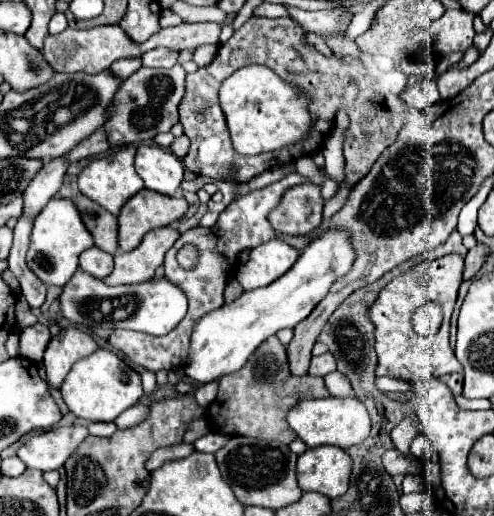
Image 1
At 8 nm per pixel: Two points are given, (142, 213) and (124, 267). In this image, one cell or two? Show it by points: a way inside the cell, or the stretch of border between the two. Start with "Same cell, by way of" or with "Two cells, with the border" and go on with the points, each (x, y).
Two cells, with the border (118, 250), (124, 252), (133, 251), (133, 249), (136, 249), (141, 244), (143, 237), (150, 230), (166, 227), (167, 225), (175, 225)

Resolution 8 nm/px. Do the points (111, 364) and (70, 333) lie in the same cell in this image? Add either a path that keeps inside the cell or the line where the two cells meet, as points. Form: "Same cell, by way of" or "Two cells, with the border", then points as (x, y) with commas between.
Two cells, with the border (60, 388), (71, 367), (79, 359), (92, 355), (98, 349), (98, 346)

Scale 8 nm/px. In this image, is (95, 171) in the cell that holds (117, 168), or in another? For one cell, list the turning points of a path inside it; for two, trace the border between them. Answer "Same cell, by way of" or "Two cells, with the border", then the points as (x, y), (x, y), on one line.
Same cell, by way of (106, 172)

